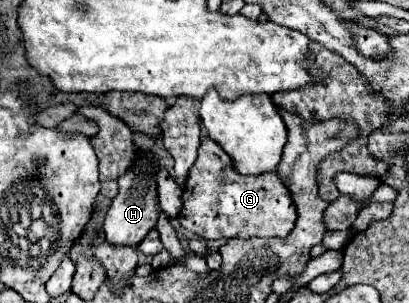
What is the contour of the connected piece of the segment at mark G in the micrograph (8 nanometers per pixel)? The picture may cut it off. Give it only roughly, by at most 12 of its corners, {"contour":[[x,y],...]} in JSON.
{"contour":[[211,138],[183,186],[199,238],[285,238],[297,220],[277,172],[245,176]]}

